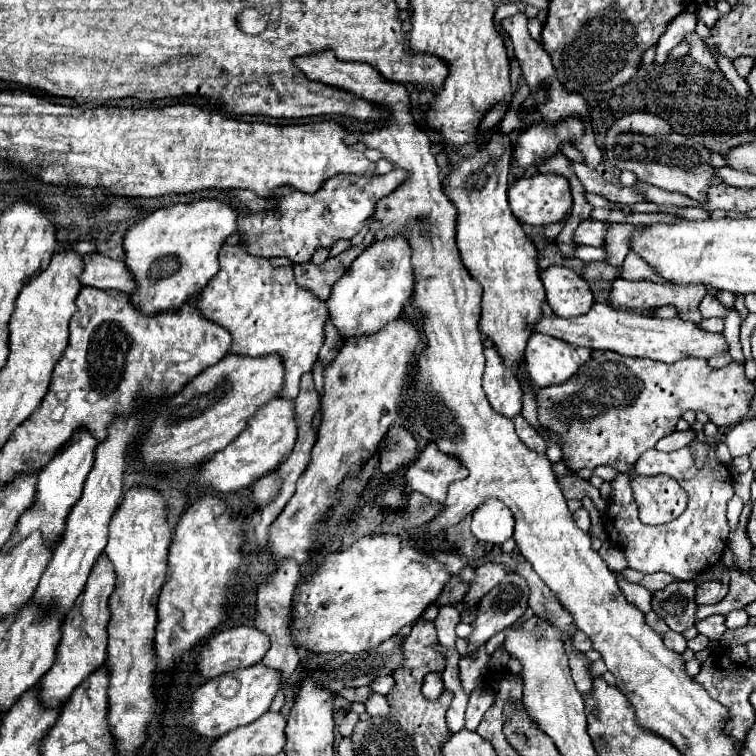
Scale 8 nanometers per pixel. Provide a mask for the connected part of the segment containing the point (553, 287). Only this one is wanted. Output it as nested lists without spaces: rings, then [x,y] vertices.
[[[549,267],[541,273],[547,303],[559,317],[577,317],[593,307],[593,291],[585,279],[567,267]]]

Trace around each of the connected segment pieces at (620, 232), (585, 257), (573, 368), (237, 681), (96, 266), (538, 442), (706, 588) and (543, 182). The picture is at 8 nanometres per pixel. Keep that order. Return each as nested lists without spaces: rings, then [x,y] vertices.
[[[607,223],[607,225],[609,225],[609,229],[607,229],[607,235],[605,235],[605,245],[603,245],[603,249],[607,251],[605,263],[609,263],[613,267],[621,267],[625,255],[629,253],[627,241],[629,241],[631,233],[639,227],[623,225],[623,223]]]
[[[577,245],[577,249],[573,251],[573,257],[581,259],[581,261],[601,261],[605,257],[601,247],[585,247],[585,245]]]
[[[533,333],[525,347],[525,369],[537,389],[565,383],[591,357],[587,347]]]
[[[261,663],[226,673],[203,683],[193,693],[191,705],[183,715],[183,723],[189,731],[201,737],[217,739],[237,727],[253,723],[263,713],[267,713],[279,687],[279,673],[273,673],[273,669],[267,669]]]
[[[101,253],[83,255],[83,273],[79,275],[81,285],[91,285],[97,289],[115,289],[115,291],[135,291],[135,281],[123,261],[109,259]]]
[[[519,413],[519,415],[515,415],[513,417],[513,421],[515,421],[515,431],[517,431],[517,435],[519,435],[519,439],[531,449],[531,451],[537,451],[537,453],[545,453],[545,441],[543,441],[543,437],[527,423],[527,419]]]
[[[707,581],[697,587],[697,605],[711,605],[727,595],[727,587],[719,581]]]
[[[537,173],[533,177],[521,177],[509,187],[509,207],[513,215],[527,225],[551,225],[555,221],[561,221],[567,211],[573,205],[569,181],[563,175],[555,173]]]

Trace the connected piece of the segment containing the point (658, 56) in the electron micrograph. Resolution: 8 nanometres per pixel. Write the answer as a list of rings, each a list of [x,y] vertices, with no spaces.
[[[681,13],[677,19],[673,19],[667,27],[667,31],[663,33],[663,37],[659,39],[657,43],[657,53],[655,53],[655,65],[663,65],[667,61],[667,55],[669,51],[681,43],[681,39],[687,35],[687,33],[693,33],[695,31],[695,25],[697,25],[697,17],[695,15],[687,15],[687,13]]]

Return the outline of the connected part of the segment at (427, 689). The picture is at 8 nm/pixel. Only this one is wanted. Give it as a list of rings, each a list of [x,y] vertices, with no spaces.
[[[431,673],[431,677],[427,677],[427,681],[423,683],[423,695],[427,699],[435,699],[439,697],[439,693],[443,693],[443,679],[435,677],[435,673]]]

